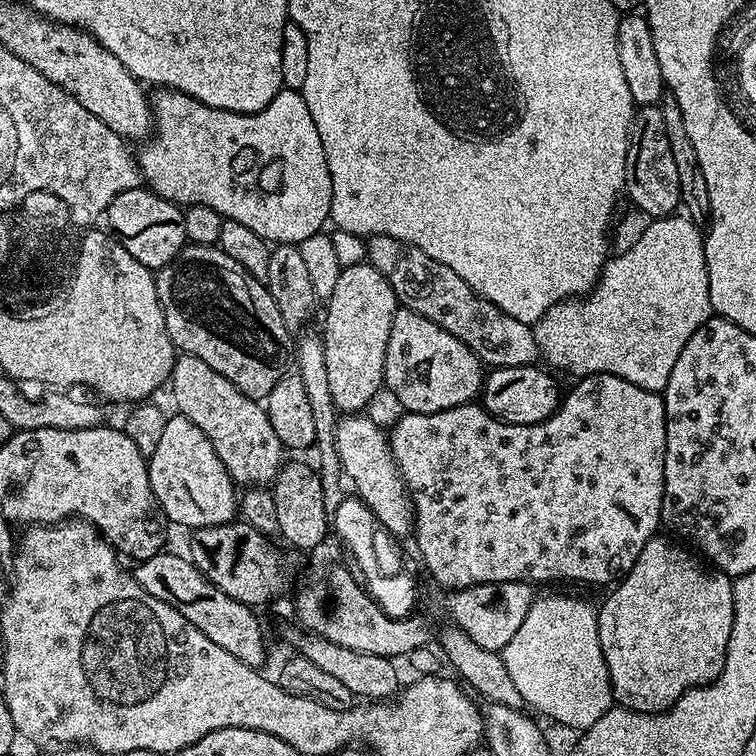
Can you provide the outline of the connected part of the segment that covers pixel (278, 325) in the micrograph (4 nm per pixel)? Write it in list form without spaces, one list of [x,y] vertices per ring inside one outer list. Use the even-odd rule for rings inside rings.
[[[188,244],[165,268],[155,273],[156,293],[166,318],[166,334],[183,355],[202,358],[210,370],[218,370],[242,394],[263,401],[278,386],[294,360],[294,336],[282,320],[265,281],[254,278],[230,254],[214,244]]]

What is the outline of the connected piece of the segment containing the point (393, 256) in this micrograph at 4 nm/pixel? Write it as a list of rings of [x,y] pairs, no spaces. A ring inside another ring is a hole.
[[[374,236],[367,241],[366,260],[375,266],[382,278],[386,278],[386,282],[390,282],[403,307],[414,310],[414,314],[422,314],[422,318],[430,318],[430,322],[454,334],[454,338],[465,344],[489,369],[526,366],[541,359],[533,325],[510,318],[510,314],[498,310],[496,304],[477,296],[465,280],[450,270],[450,266],[434,262],[434,258],[422,254],[418,246],[410,246],[393,236]]]

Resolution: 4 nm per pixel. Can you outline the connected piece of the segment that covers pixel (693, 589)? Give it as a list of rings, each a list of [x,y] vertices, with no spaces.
[[[663,535],[653,536],[642,546],[642,554],[638,554],[634,566],[620,577],[596,613],[598,642],[602,642],[602,654],[610,674],[612,699],[631,712],[666,712],[691,688],[716,680],[722,674],[726,646],[734,626],[733,577],[709,566],[683,543]]]

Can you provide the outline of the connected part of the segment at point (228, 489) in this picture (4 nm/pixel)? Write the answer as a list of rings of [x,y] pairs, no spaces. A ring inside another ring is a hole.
[[[179,414],[169,415],[162,439],[154,446],[154,454],[147,457],[150,486],[160,503],[160,509],[165,517],[176,524],[181,524],[187,530],[209,528],[219,524],[229,523],[238,512],[238,488],[233,484],[226,466],[222,466],[222,458],[214,454],[214,446],[210,446],[210,438],[194,426],[194,422]]]

